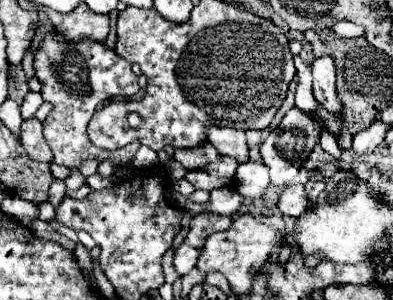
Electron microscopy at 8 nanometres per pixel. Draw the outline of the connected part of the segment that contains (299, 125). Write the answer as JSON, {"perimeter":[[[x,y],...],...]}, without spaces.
{"perimeter":[[[292,107],[284,119],[280,121],[280,125],[276,129],[270,131],[270,135],[266,137],[266,141],[260,145],[260,153],[262,153],[262,161],[264,165],[270,169],[270,179],[274,185],[288,185],[300,171],[302,161],[308,159],[312,147],[318,143],[320,139],[320,125],[306,115],[304,111],[300,111],[298,107]]]}

